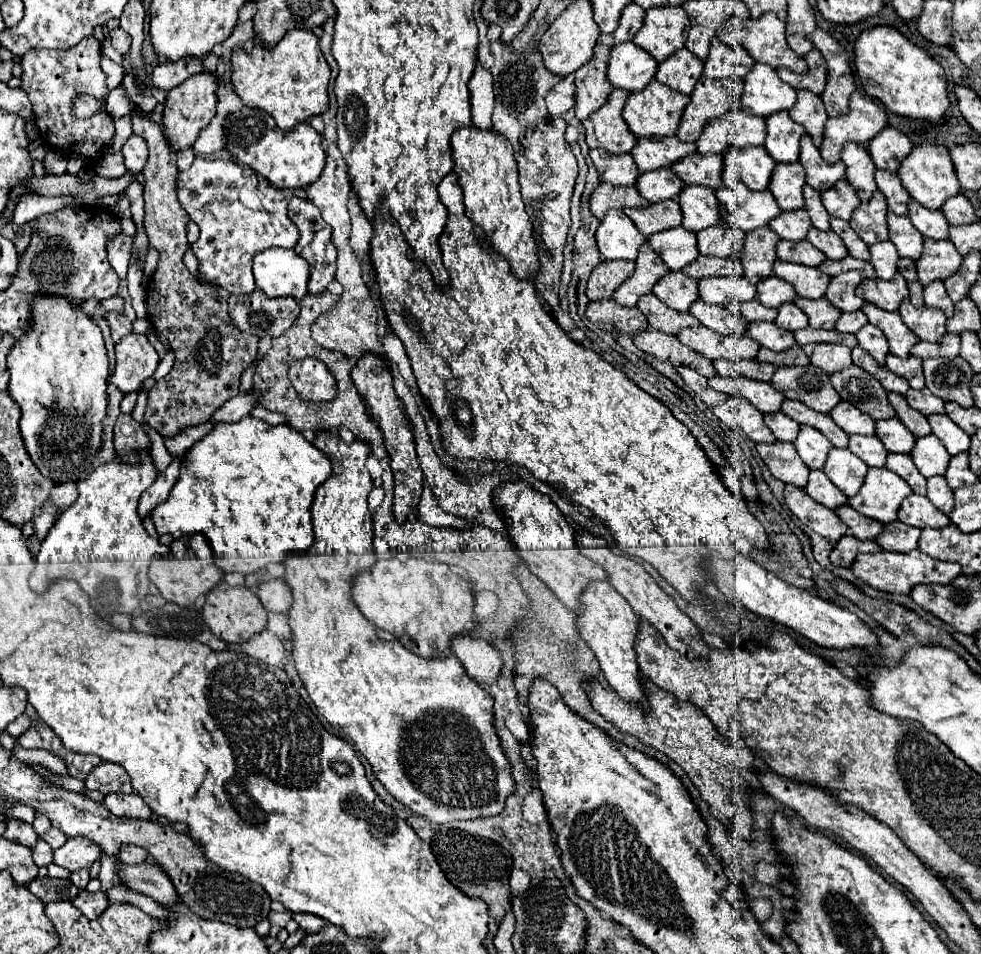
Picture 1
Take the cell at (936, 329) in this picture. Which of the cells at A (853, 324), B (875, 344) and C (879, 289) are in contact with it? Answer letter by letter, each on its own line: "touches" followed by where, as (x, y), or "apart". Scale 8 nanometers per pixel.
A: apart
B: apart
C: touches (901, 302)

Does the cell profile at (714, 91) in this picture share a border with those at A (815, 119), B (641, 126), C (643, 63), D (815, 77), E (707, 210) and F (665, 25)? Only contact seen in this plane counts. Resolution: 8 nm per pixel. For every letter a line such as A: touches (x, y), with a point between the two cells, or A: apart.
A: apart
B: touches (682, 115)
C: apart
D: apart
E: apart
F: apart

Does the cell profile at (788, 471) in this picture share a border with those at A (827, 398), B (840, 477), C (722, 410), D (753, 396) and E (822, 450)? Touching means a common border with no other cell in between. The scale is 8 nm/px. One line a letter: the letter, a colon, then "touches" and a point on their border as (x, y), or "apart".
A: apart
B: apart
C: touches (767, 442)
D: apart
E: touches (800, 456)

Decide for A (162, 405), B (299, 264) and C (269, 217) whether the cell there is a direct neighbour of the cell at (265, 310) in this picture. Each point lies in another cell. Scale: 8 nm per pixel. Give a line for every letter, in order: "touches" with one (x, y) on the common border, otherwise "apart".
A: touches (234, 323)
B: touches (276, 297)
C: touches (243, 294)

